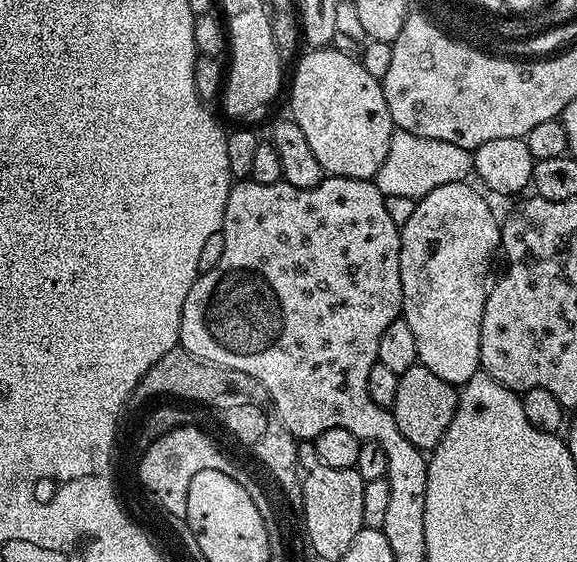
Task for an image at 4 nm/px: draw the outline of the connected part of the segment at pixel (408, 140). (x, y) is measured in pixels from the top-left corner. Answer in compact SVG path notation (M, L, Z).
M395 129L389 143L389 155L385 155L385 163L381 163L373 182L387 199L404 197L408 203L414 203L429 195L433 187L467 181L474 167L475 158L470 149L456 147L454 143L441 143L441 139L425 139L404 129Z

